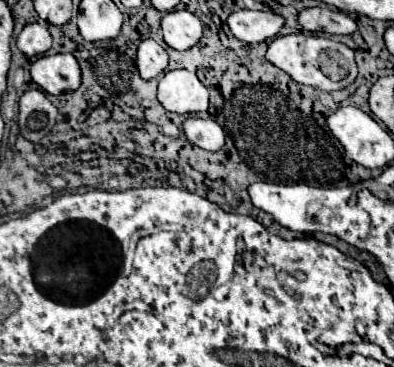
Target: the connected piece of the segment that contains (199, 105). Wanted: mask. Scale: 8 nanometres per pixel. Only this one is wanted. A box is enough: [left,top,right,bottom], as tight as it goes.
[158,69,208,113]

